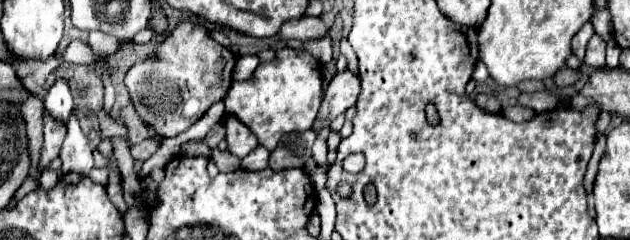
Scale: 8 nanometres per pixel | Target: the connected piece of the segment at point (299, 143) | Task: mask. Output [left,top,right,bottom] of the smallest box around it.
[270,131,316,171]

